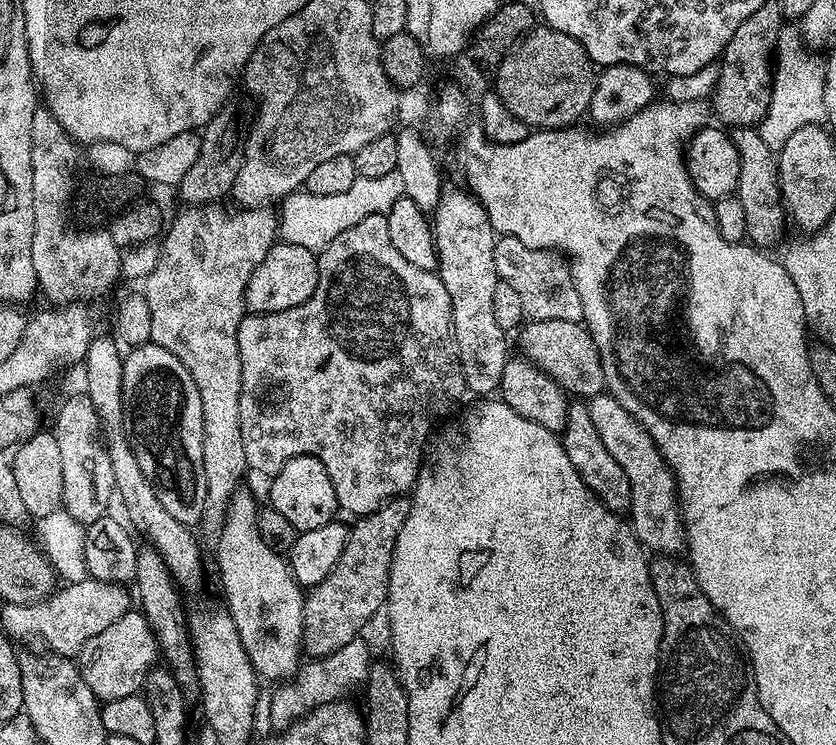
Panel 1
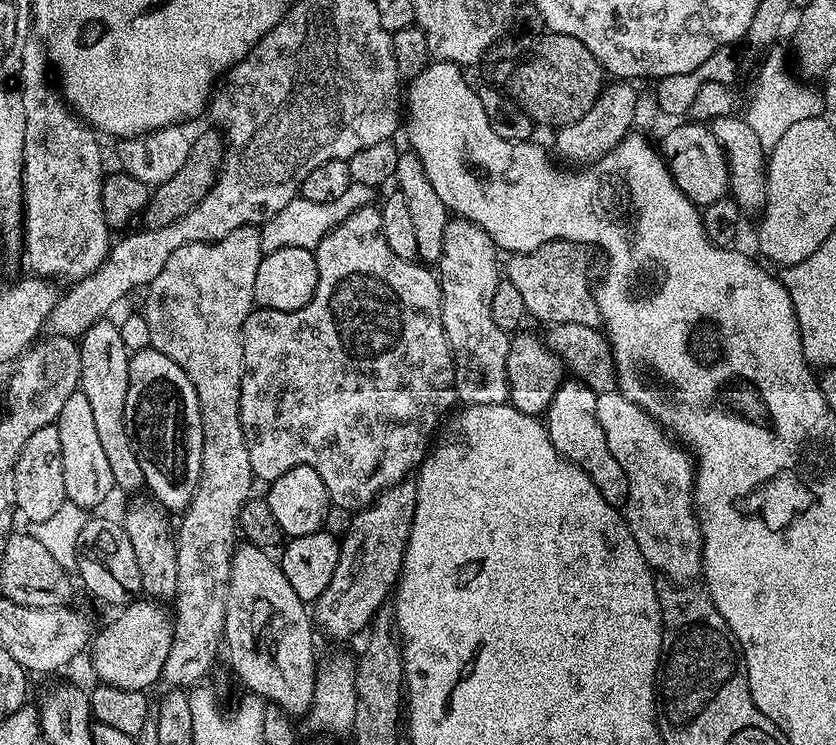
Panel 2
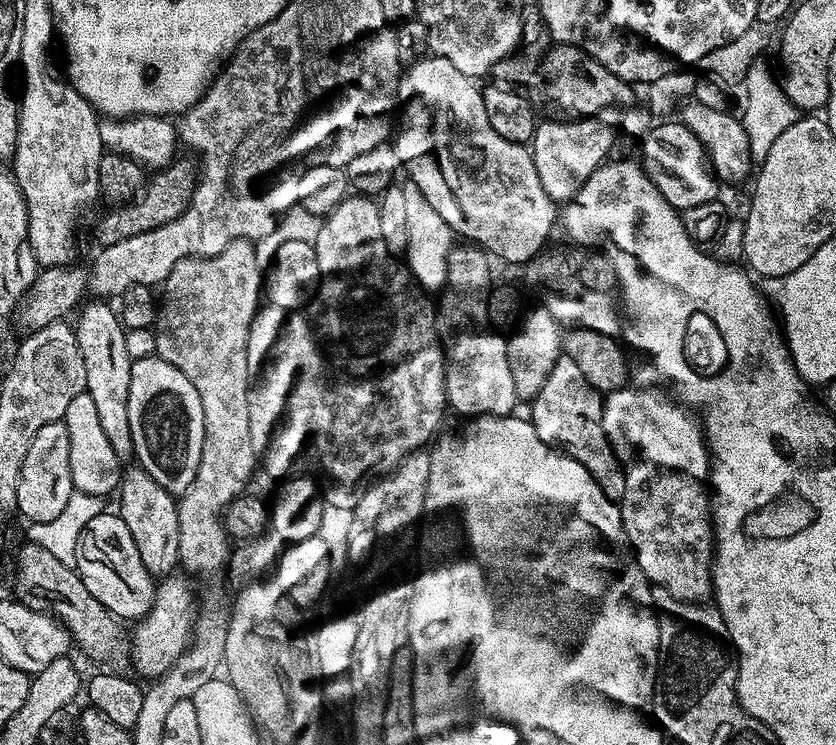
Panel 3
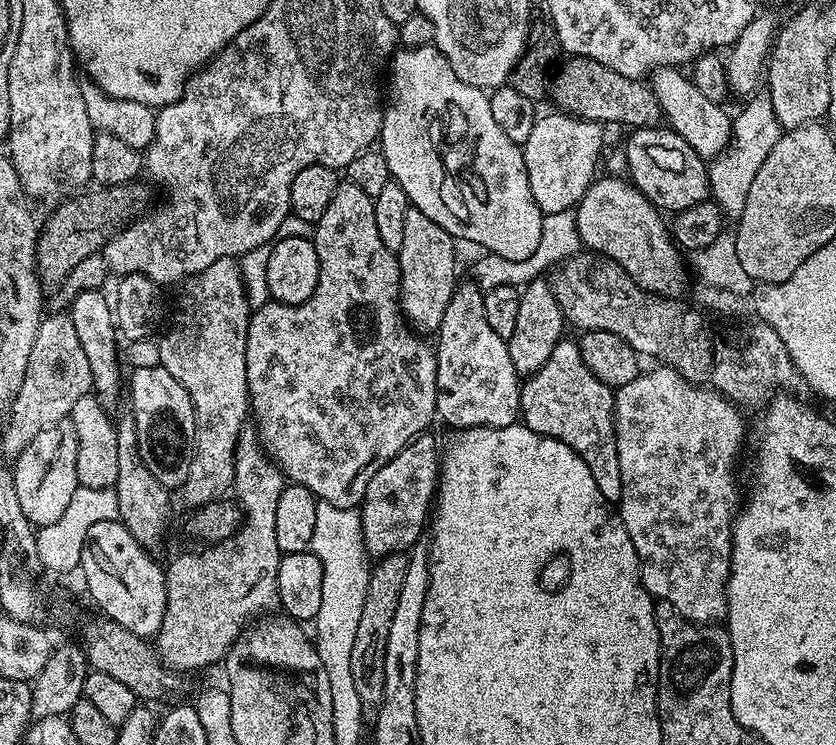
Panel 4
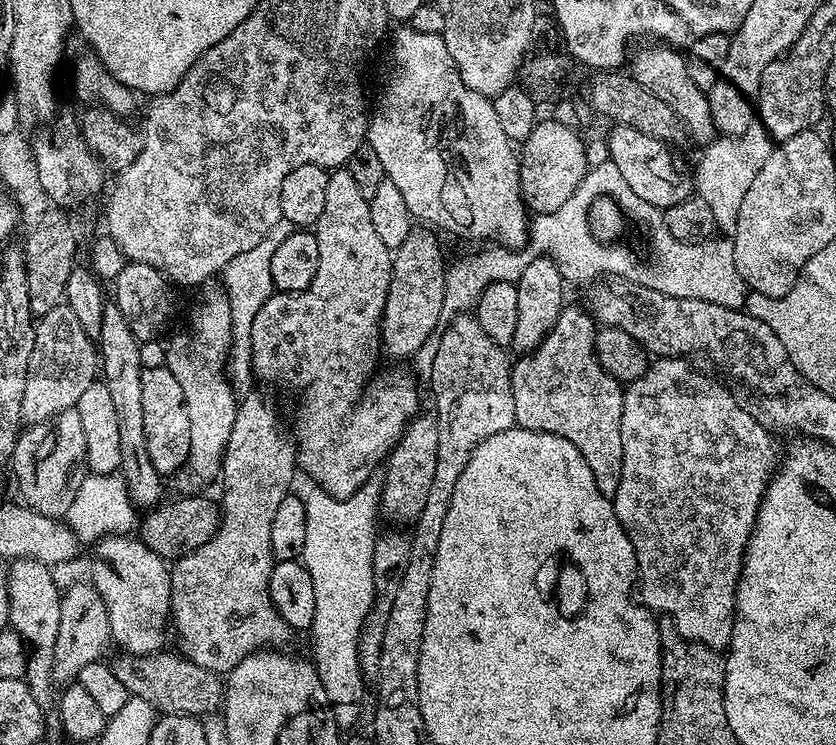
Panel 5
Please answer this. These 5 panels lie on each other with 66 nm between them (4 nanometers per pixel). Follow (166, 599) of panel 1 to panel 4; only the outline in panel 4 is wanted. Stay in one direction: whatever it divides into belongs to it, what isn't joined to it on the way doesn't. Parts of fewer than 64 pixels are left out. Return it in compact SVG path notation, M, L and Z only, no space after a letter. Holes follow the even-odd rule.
M130 414L124 416L116 416L114 423L116 425L116 437L118 438L118 478L116 479L116 487L114 489L116 497L118 498L118 510L120 511L119 521L124 524L126 530L130 532L137 539L138 543L149 550L157 550L164 544L164 535L168 532L168 515L172 512L172 500L169 489L162 486L162 482L158 482L158 478L154 478L154 474L150 474L150 470L146 467L146 462L142 462L142 450L138 450L138 430L134 426L134 418Z

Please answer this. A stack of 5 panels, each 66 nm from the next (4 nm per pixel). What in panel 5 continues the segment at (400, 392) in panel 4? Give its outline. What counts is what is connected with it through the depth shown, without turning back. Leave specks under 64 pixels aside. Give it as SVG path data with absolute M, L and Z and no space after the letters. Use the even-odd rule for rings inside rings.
M341 166L329 175L326 186L326 207L322 210L322 218L318 218L314 231L318 238L318 274L314 274L314 282L310 282L310 286L301 292L276 292L264 303L262 310L254 314L254 326L250 326L252 371L255 379L265 380L268 384L277 384L288 392L300 392L300 409L296 412L296 432L294 428L296 463L302 469L303 475L305 472L310 479L320 483L317 485L323 491L344 500L347 496L352 496L370 478L374 464L378 460L383 461L395 448L400 437L404 435L404 429L416 419L422 405L420 405L420 392L416 389L415 382L408 376L402 377L401 380L396 376L380 376L376 384L368 384L368 375L376 368L376 348L378 352L382 344L380 319L386 306L386 294L390 290L394 252L378 239L378 233L374 231L374 222L370 218L368 197L362 194L362 190L358 190L358 182L354 182L354 177L348 173L347 167Z

